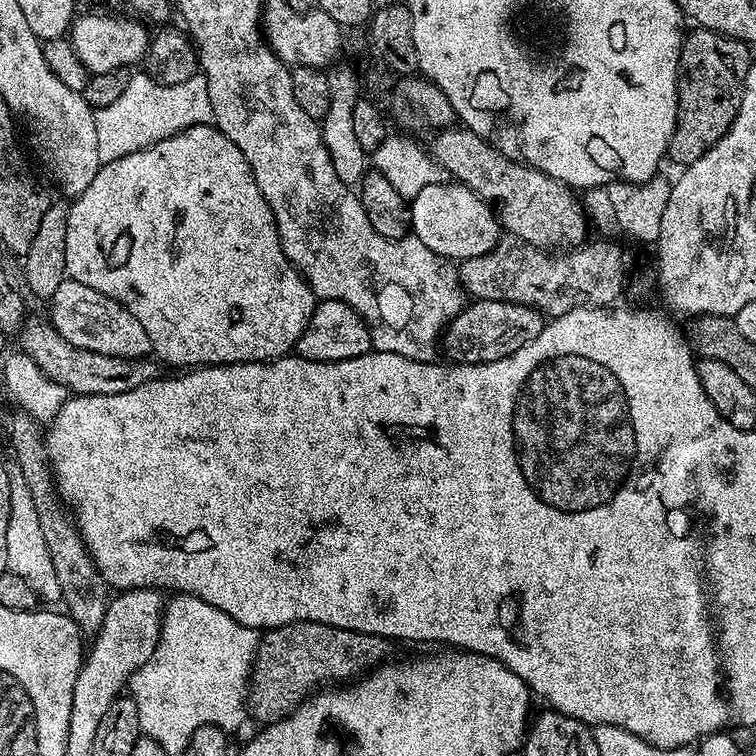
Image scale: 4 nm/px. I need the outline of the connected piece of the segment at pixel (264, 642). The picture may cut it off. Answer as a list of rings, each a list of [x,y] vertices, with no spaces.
[[[299,620],[293,624],[286,626],[278,626],[277,628],[267,629],[261,635],[260,644],[256,647],[256,657],[252,663],[252,675],[248,677],[248,694],[246,697],[246,712],[249,717],[252,716],[257,720],[257,725],[263,726],[273,724],[282,718],[291,716],[295,708],[300,707],[309,696],[313,695],[317,690],[323,689],[325,686],[331,685],[333,682],[352,682],[357,678],[363,677],[365,674],[372,671],[373,668],[385,663],[389,659],[388,647],[389,641],[383,636],[371,636],[365,632],[355,632],[354,630],[342,630],[338,626],[326,626],[322,622],[310,622],[309,620]]]

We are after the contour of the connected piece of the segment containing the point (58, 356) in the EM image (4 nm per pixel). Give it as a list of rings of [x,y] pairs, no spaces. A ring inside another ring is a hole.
[[[25,319],[24,326],[18,333],[18,339],[20,339],[19,351],[29,355],[46,378],[60,383],[69,393],[78,396],[126,394],[126,390],[138,390],[138,386],[161,375],[161,365],[148,356],[118,358],[110,354],[98,354],[94,350],[82,350],[66,342],[66,338],[62,338],[62,334],[58,334],[58,330],[47,319]]]

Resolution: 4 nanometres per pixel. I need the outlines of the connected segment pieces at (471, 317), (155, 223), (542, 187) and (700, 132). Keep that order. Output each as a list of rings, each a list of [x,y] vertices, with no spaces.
[[[473,299],[443,329],[442,348],[448,351],[447,359],[458,364],[498,362],[498,358],[506,358],[514,350],[522,350],[526,342],[538,338],[545,323],[545,317],[529,304]]]
[[[212,124],[187,128],[185,132],[174,134],[154,146],[143,148],[134,154],[126,154],[126,158],[101,164],[98,174],[94,174],[94,182],[90,182],[90,186],[86,186],[86,190],[82,190],[82,194],[71,201],[68,209],[66,270],[67,279],[82,282],[82,286],[90,286],[130,310],[130,314],[134,314],[134,318],[142,322],[142,330],[146,330],[146,338],[150,338],[152,343],[152,352],[165,365],[211,366],[248,364],[252,360],[277,360],[295,349],[298,338],[302,330],[306,330],[306,322],[310,322],[310,314],[318,303],[312,287],[304,281],[300,271],[290,263],[282,250],[276,219],[262,190],[258,190],[258,182],[250,170],[250,162],[246,162],[242,150],[238,150],[238,146],[234,146],[234,142],[230,142],[230,138],[226,138],[226,134],[222,134]]]
[[[449,126],[437,131],[435,136],[436,141],[433,142],[432,148],[430,147],[432,159],[437,160],[448,171],[453,181],[464,184],[484,201],[494,202],[499,225],[509,237],[525,240],[527,244],[545,250],[567,250],[583,245],[589,239],[588,220],[584,217],[584,208],[580,205],[579,198],[576,197],[579,195],[568,185],[542,174],[536,168],[529,167],[528,164],[521,164],[506,158],[493,144],[486,143],[482,137],[476,136],[467,129]]]
[[[709,28],[689,31],[680,47],[680,74],[676,77],[678,110],[676,129],[668,143],[669,161],[687,166],[698,162],[730,130],[740,109],[744,83],[750,63],[749,45],[743,40],[723,36]]]

